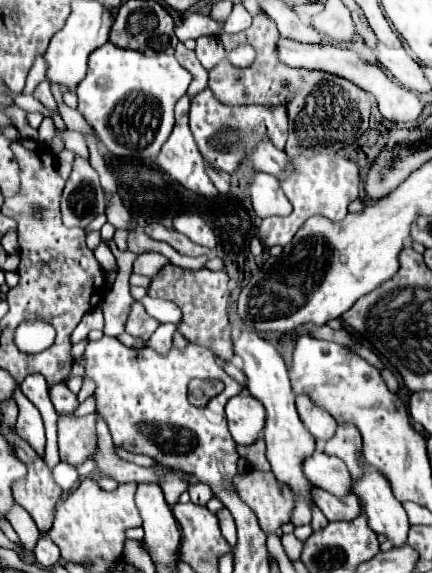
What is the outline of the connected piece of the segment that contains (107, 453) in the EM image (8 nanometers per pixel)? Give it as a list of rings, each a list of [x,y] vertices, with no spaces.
[[[99,416],[99,422],[97,422],[97,450],[95,450],[93,458],[95,458],[97,470],[103,476],[117,480],[119,484],[121,482],[157,482],[155,470],[141,468],[137,464],[131,464],[131,462],[117,458],[115,444],[109,438],[109,430],[107,430],[101,416]]]

